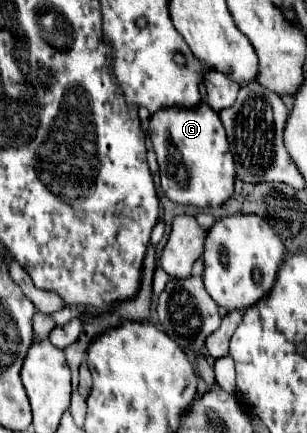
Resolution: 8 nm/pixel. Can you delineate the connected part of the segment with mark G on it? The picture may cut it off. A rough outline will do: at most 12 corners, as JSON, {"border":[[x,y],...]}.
{"border":[[209,105],[149,119],[161,187],[219,207],[235,163]]}

